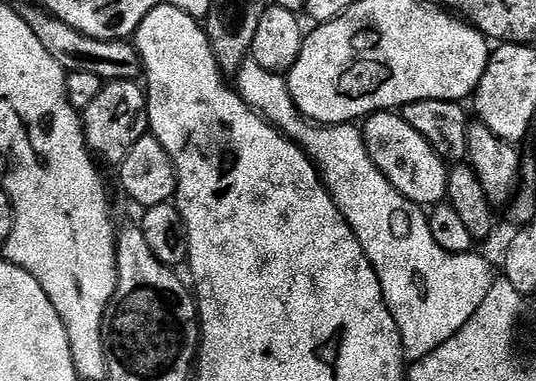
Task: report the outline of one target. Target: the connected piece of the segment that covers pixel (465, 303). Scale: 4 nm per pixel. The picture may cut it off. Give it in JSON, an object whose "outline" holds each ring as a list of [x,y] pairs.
{"outline":[[[251,59],[241,64],[241,70],[235,75],[235,88],[245,102],[261,114],[269,124],[281,130],[286,137],[300,145],[302,151],[313,160],[317,172],[325,183],[325,188],[333,196],[339,211],[347,219],[347,223],[355,231],[367,259],[373,264],[373,270],[381,284],[385,301],[389,304],[391,315],[401,332],[401,343],[406,358],[410,362],[421,361],[435,347],[447,343],[451,335],[455,335],[464,327],[471,315],[479,311],[479,303],[487,299],[487,291],[491,291],[495,280],[493,269],[480,257],[477,251],[472,253],[448,253],[435,243],[431,235],[429,218],[426,210],[413,201],[408,201],[375,167],[369,149],[365,145],[365,134],[356,124],[319,125],[301,116],[289,94],[288,80],[282,74],[272,73]]]}

